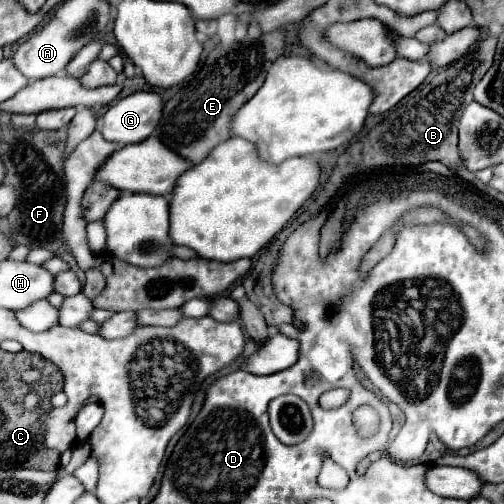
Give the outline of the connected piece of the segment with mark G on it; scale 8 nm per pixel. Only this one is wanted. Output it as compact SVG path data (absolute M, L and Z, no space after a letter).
M135 92L105 112L101 134L109 142L137 144L151 136L155 124L159 124L161 110L163 100L159 94Z

